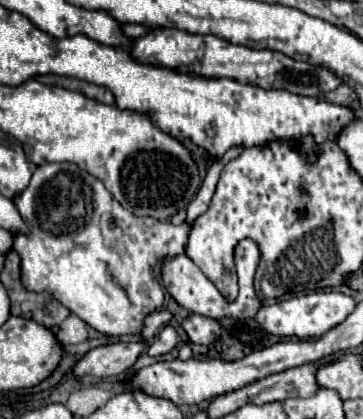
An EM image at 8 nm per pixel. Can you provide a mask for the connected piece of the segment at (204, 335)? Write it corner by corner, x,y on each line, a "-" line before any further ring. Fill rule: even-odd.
195,313
187,315
183,319
181,327
189,335
189,341
199,343
199,345
211,345
215,339
219,339
219,333
221,333
221,327
219,327
219,323
215,319
195,315

